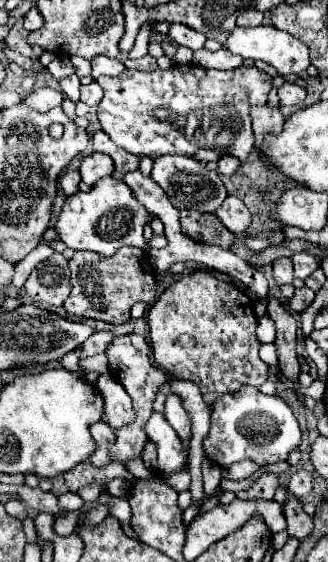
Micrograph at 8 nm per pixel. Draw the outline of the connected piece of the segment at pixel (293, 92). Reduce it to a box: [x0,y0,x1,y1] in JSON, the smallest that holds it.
[278,83,306,105]

